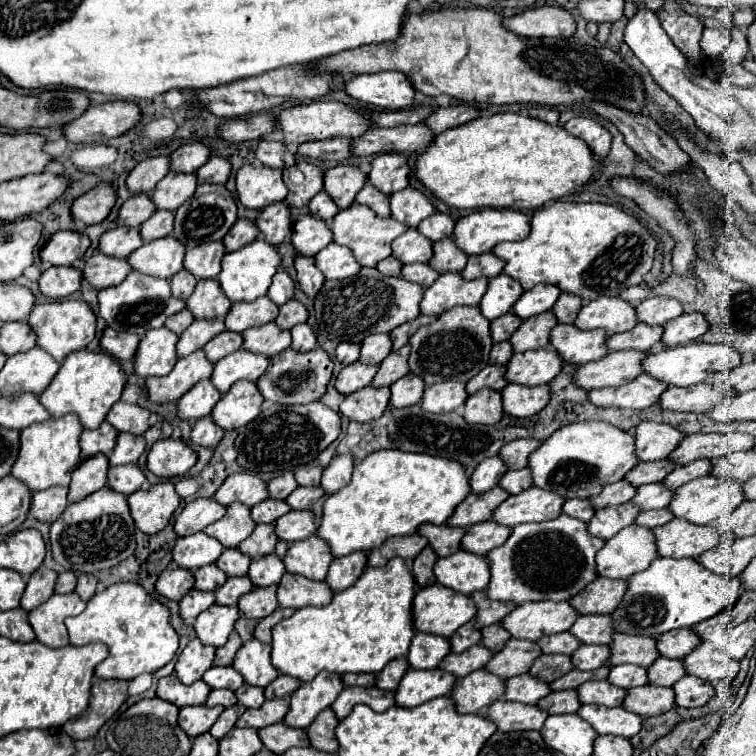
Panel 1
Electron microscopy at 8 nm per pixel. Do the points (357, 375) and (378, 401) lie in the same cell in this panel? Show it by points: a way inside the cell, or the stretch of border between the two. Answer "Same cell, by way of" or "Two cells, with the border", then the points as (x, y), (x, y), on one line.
Two cells, with the border (346, 396), (348, 396), (348, 394), (353, 394), (354, 392), (357, 392), (358, 390), (365, 388), (366, 386), (371, 385)

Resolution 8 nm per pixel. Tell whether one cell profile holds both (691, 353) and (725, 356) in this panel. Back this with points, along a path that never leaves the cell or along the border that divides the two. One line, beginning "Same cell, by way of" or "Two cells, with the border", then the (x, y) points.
Same cell, by way of (708, 351)

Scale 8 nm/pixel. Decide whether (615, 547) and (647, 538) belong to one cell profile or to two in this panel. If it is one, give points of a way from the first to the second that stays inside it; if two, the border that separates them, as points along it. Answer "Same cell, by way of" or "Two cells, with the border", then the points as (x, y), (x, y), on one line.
Same cell, by way of (628, 541)

